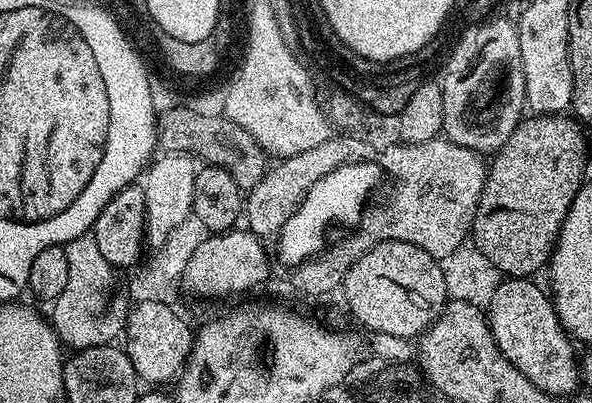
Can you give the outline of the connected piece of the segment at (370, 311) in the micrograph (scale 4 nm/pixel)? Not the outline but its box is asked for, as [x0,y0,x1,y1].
[342,241,449,333]

